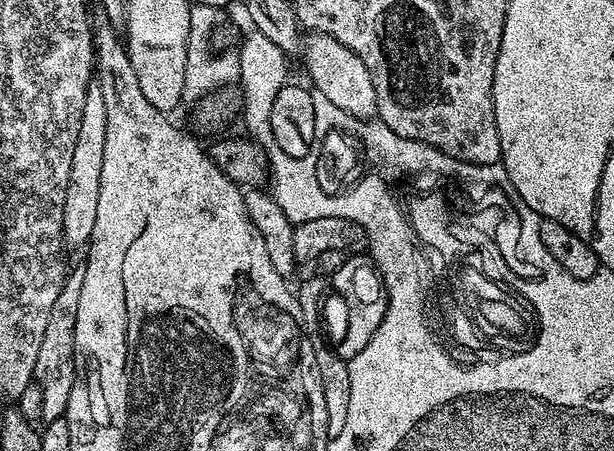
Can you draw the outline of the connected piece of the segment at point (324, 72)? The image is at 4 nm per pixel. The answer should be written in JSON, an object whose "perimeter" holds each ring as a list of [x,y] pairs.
{"perimeter":[[[313,33],[304,40],[304,57],[305,67],[309,70],[308,82],[315,88],[316,94],[327,97],[327,101],[356,119],[369,121],[377,115],[377,94],[371,73],[367,73],[367,65],[363,65],[361,58],[347,49],[347,45],[335,41],[335,37],[330,35]]]}

